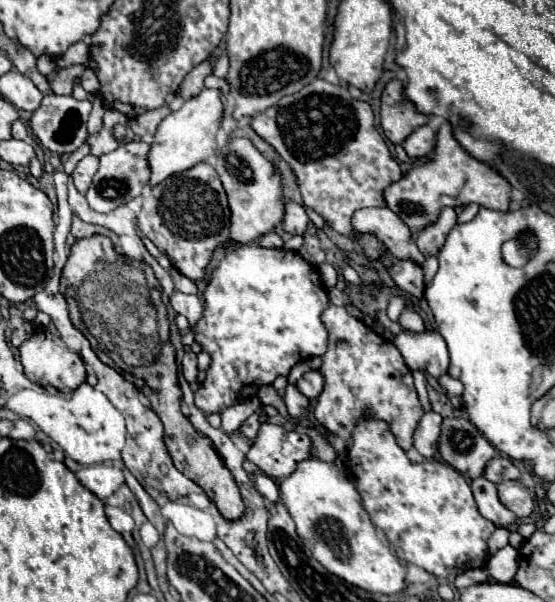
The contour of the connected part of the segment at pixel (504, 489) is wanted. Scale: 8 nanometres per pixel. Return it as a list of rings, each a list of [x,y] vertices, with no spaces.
[[[507,480],[507,482],[501,482],[497,484],[497,490],[499,490],[499,500],[511,510],[515,512],[515,516],[519,518],[527,518],[535,504],[533,504],[533,498],[529,494],[529,490],[525,486],[521,486],[521,482],[517,480]]]

